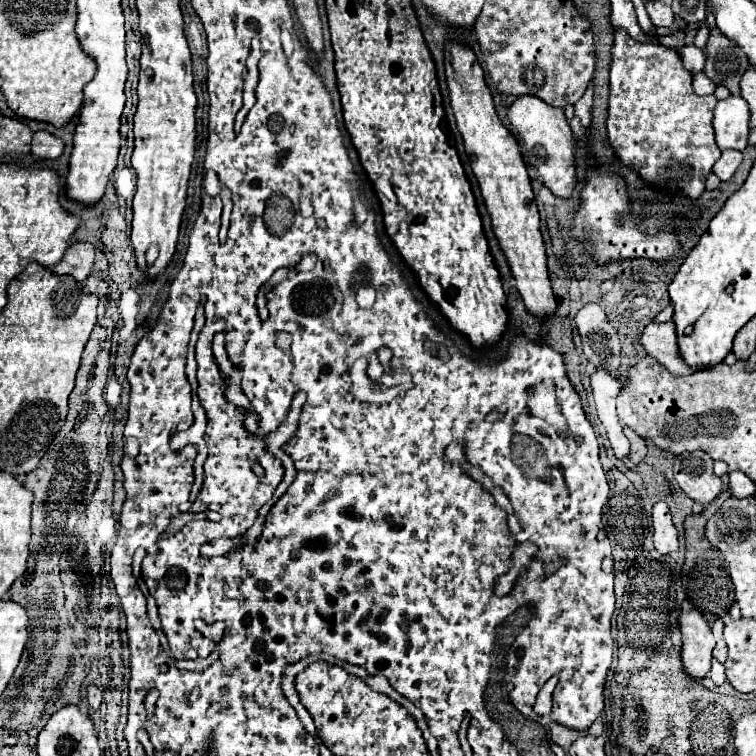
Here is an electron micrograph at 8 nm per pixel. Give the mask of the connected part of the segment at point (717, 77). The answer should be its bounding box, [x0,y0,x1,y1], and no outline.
[705,28,749,96]

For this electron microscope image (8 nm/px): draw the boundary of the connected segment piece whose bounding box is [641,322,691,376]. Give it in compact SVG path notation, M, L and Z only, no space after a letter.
M651 322L649 326L645 326L641 334L641 346L647 356L665 366L673 376L691 374L691 368L685 368L685 364L681 364L681 356L677 356L677 338L673 322Z

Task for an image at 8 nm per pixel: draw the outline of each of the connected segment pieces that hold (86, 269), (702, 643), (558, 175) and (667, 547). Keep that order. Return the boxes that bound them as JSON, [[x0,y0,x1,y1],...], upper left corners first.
[[53,242,95,282],[681,602,715,678],[507,94,575,198],[653,502,679,554]]

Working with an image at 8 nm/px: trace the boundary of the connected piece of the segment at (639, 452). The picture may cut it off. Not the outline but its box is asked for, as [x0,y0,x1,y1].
[623,428,647,464]

